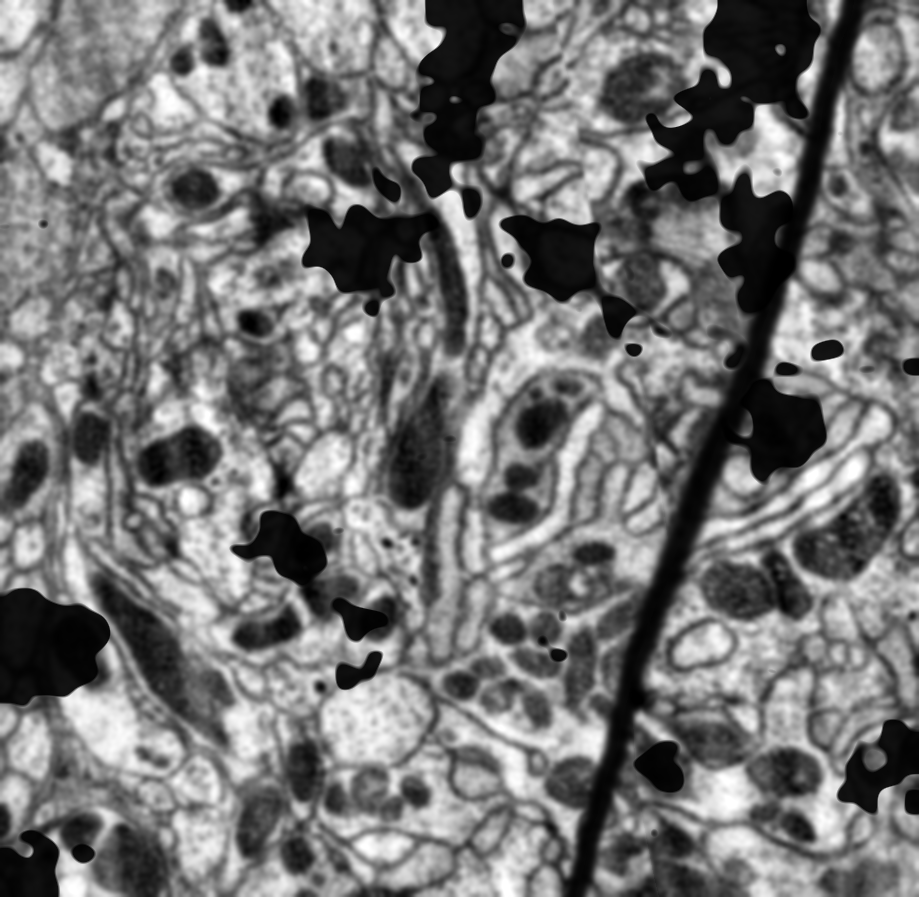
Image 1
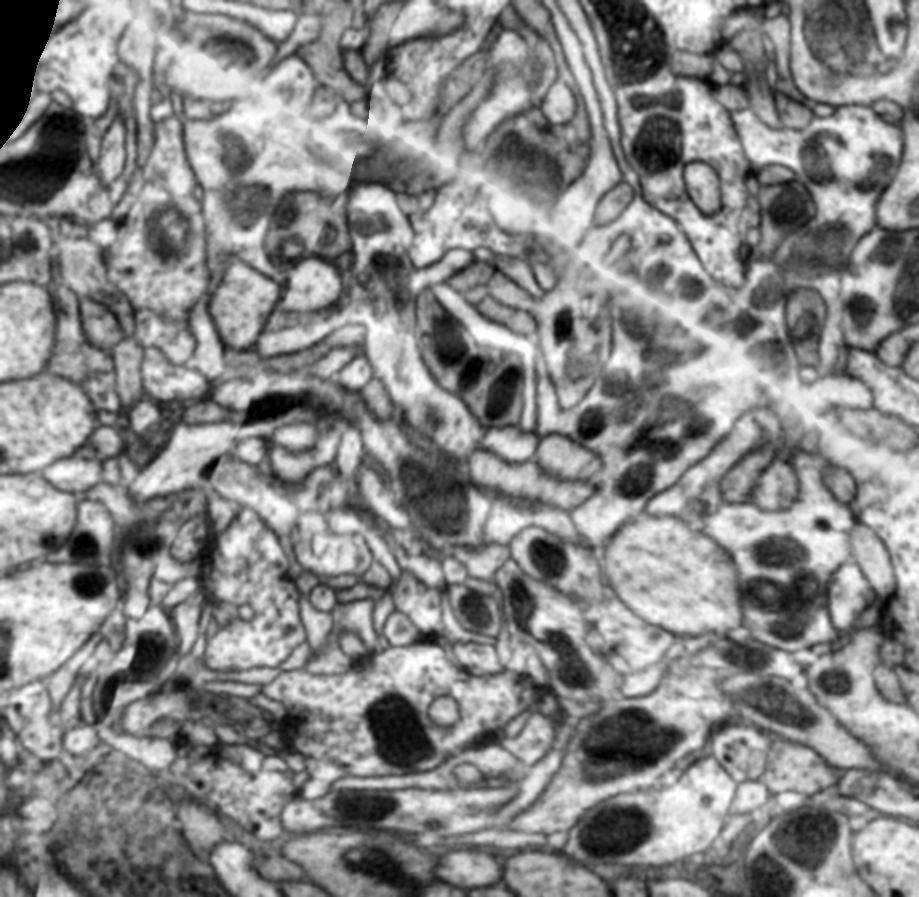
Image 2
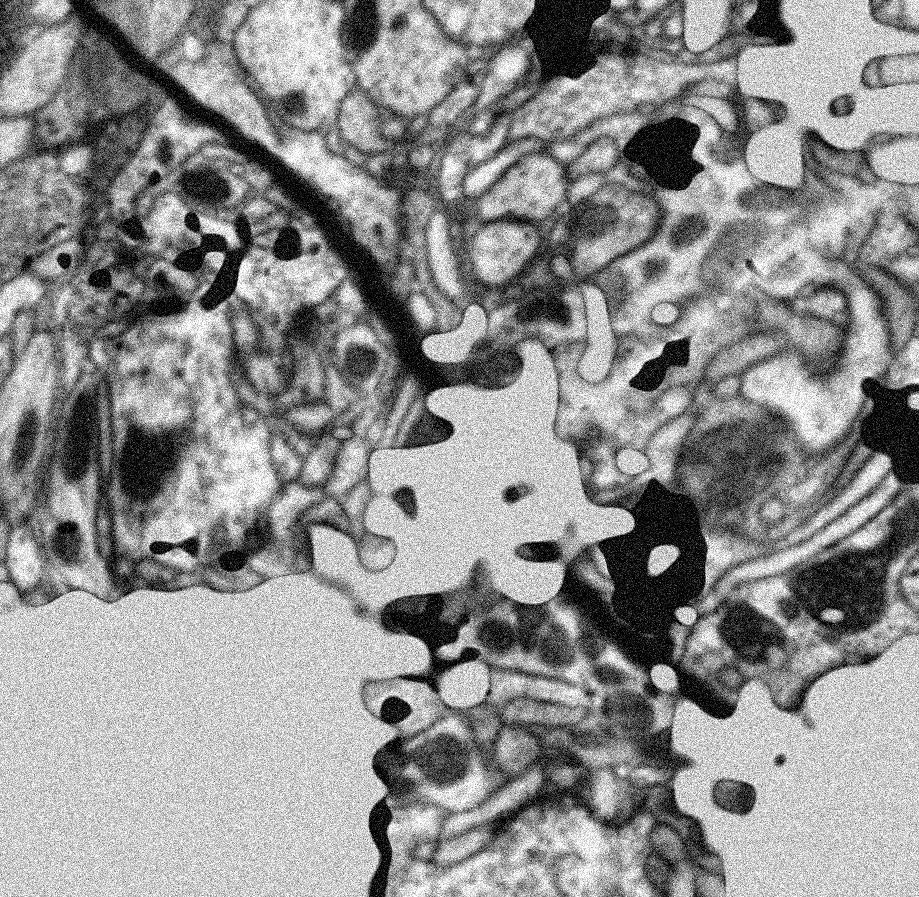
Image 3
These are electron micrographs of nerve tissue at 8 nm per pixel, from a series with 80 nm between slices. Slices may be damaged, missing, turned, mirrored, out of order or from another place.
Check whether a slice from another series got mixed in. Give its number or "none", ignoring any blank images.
none

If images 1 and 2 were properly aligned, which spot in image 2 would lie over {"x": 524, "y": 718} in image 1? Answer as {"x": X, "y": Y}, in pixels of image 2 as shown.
{"x": 702, "y": 423}

